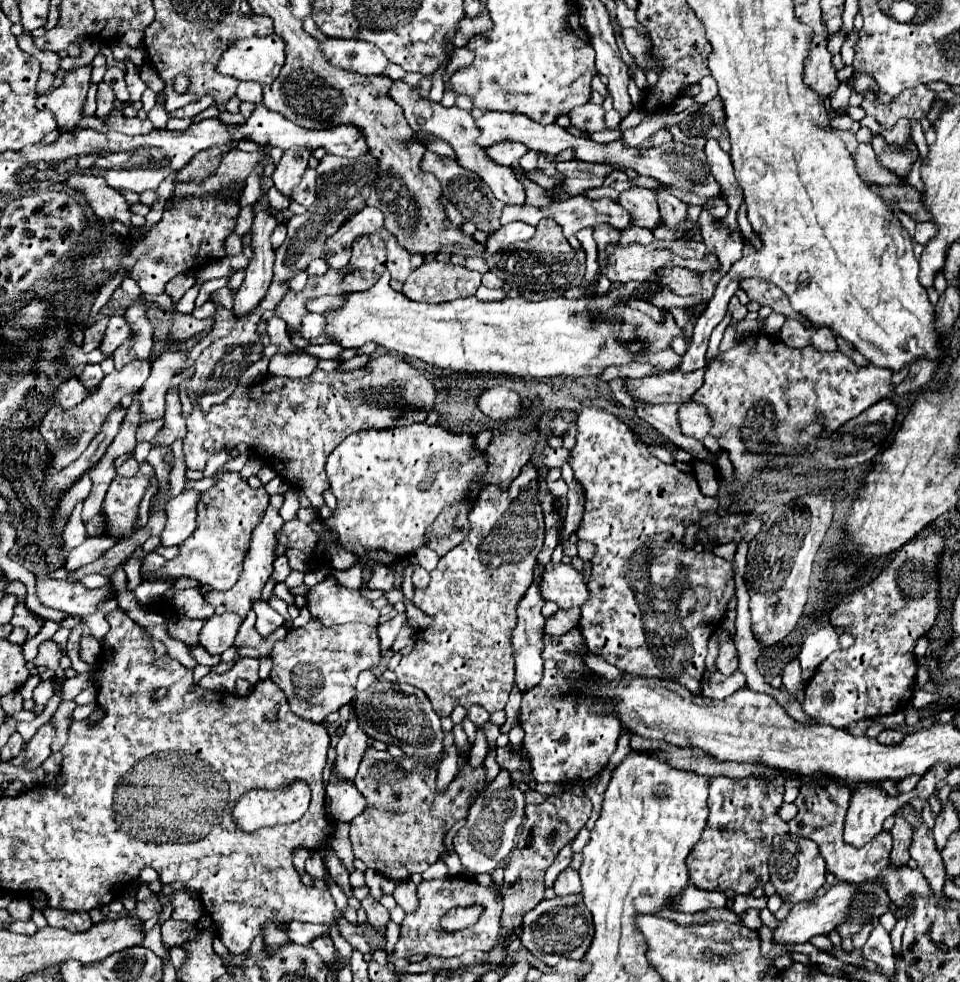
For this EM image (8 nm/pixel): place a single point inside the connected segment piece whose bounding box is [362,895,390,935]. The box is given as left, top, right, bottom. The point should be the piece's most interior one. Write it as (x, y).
(377, 916)

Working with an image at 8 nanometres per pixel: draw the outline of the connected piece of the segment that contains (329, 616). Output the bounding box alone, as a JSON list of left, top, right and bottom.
[308,577,380,627]

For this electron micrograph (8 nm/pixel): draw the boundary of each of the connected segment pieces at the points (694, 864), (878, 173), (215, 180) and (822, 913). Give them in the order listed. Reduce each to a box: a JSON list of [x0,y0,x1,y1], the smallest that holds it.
[[688,777,788,893],[854,143,904,185],[174,149,260,197],[774,883,858,945]]

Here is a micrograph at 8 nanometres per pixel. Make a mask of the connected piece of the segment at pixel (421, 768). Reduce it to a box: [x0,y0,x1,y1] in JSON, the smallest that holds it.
[350,747,484,881]

